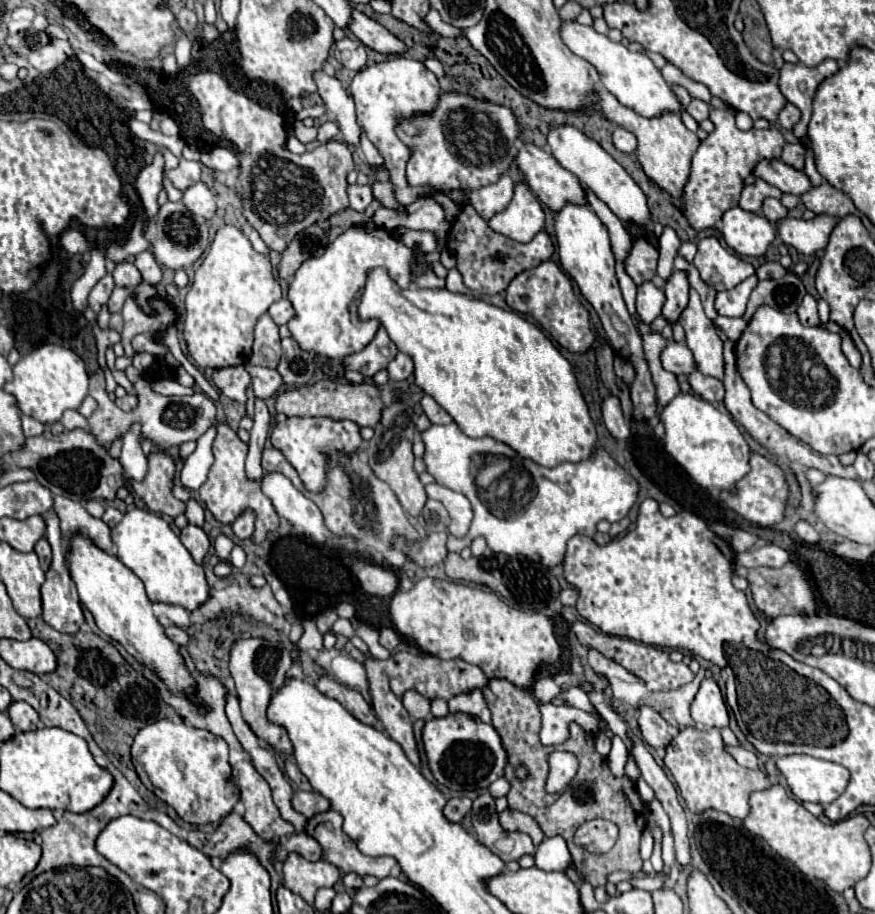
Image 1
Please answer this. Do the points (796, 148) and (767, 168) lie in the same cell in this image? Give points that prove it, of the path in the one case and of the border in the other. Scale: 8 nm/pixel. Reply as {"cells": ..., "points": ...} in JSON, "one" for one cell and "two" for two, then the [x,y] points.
{"cells":"two","points":[[780,158],[782,159],[782,161],[784,161],[784,163],[788,163],[788,165],[792,165],[792,167],[795,167],[796,169],[804,170]]}

